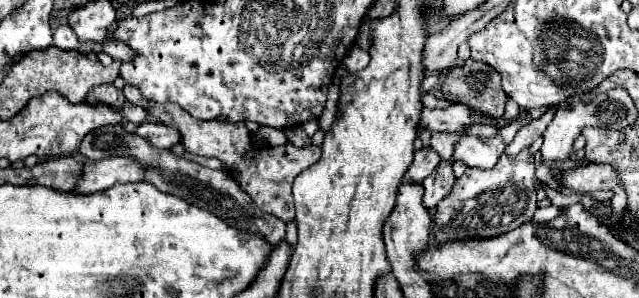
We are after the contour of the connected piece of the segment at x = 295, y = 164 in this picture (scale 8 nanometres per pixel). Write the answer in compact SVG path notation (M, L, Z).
M125 85L125 97L133 103L143 107L151 117L159 119L161 123L179 129L181 137L183 137L183 145L189 153L195 155L205 155L205 157L215 157L219 161L223 161L225 171L231 173L233 179L237 179L237 183L241 185L243 191L249 193L249 197L253 199L253 203L269 213L279 217L281 221L289 223L293 221L293 195L291 195L291 187L293 187L293 179L305 171L307 167L311 167L313 163L319 161L321 149L317 145L309 145L309 147L295 147L291 143L281 145L281 147L259 147L255 143L251 143L249 137L249 129L245 127L245 123L227 123L227 121L209 121L209 123L201 123L197 119L193 119L185 109L177 107L177 103L155 103L155 101L147 101L139 87L135 85Z

